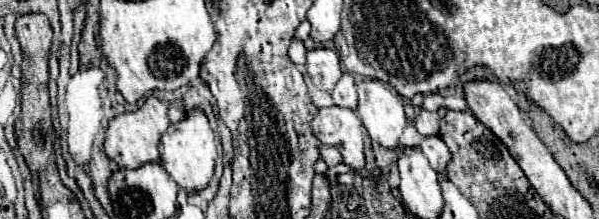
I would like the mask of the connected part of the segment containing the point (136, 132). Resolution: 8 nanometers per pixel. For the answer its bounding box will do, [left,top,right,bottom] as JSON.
[104,96,170,168]

